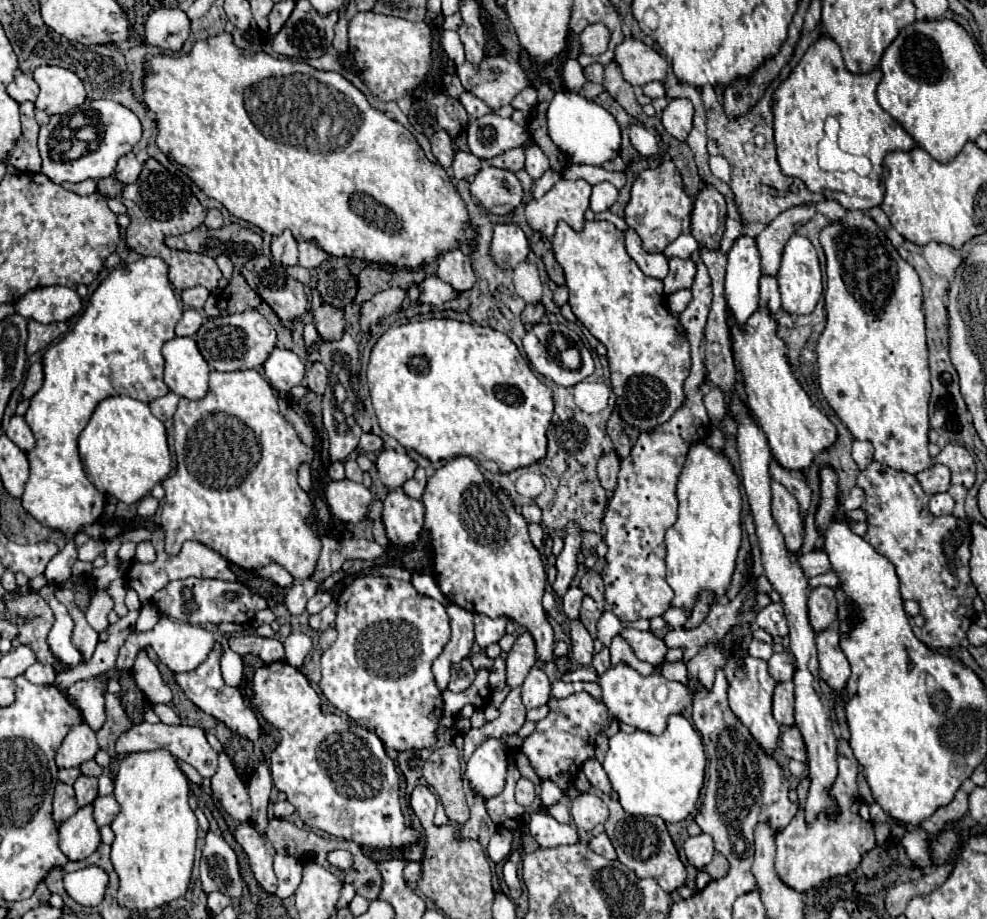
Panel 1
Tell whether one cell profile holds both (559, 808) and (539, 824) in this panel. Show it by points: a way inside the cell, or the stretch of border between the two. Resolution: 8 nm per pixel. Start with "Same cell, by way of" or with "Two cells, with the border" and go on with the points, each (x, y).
Two cells, with the border (545, 810), (546, 813), (549, 813), (553, 818), (556, 818), (559, 822), (565, 824), (571, 822)

